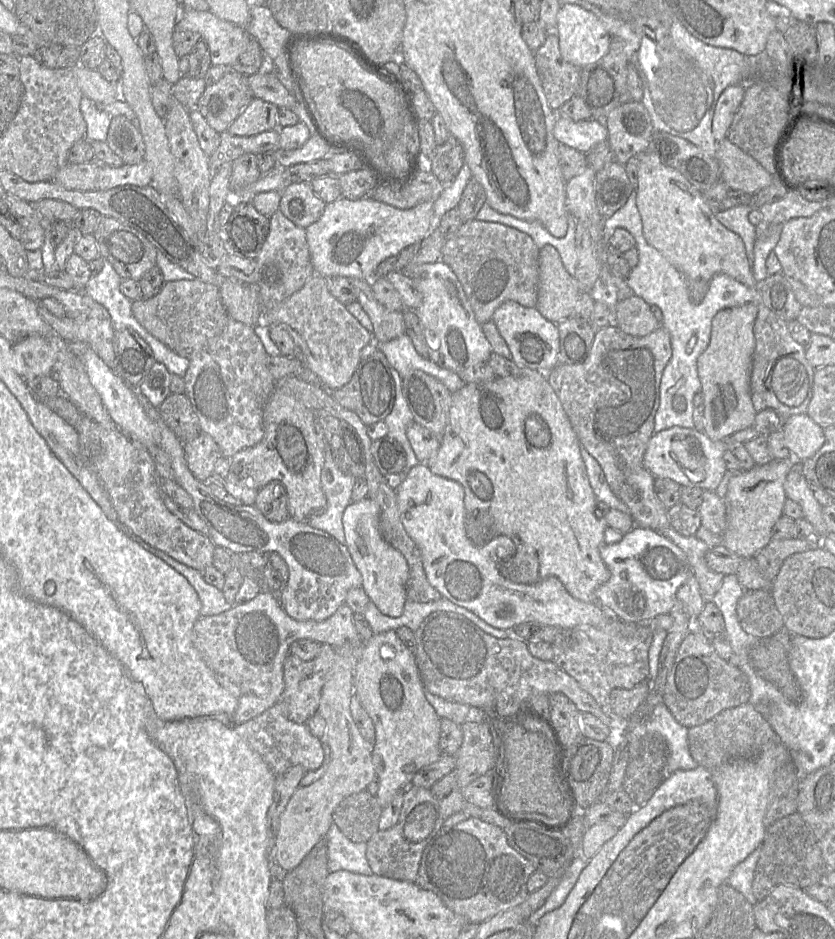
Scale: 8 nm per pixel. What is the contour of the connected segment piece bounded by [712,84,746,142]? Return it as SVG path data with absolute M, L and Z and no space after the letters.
M743 84L730 85L718 98L712 118L712 134L717 142L726 138L734 115L743 100L745 89Z

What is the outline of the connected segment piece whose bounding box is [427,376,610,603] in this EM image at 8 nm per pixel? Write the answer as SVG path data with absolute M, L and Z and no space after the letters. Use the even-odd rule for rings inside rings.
M544 376L542 378L513 378L513 377L506 377L506 378L497 378L491 382L487 383L469 383L465 384L460 390L452 394L452 402L451 407L449 411L449 421L447 424L447 427L445 429L445 432L443 436L440 438L440 447L438 450L438 453L436 457L429 463L427 463L427 466L429 469L436 475L439 475L441 477L453 480L461 484L465 491L465 507L467 509L468 513L471 513L472 515L478 515L480 518L480 524L485 524L490 526L491 525L491 532L494 533L494 535L501 535L503 537L510 538L517 547L517 552L514 557L511 558L510 562L511 566L508 568L508 574L511 576L514 576L516 578L532 578L534 579L534 582L531 584L538 583L542 581L545 578L548 577L556 577L565 587L567 592L575 599L580 600L582 602L591 602L596 603L596 590L606 583L608 579L610 578L610 572L608 568L606 567L605 563L603 562L601 556L600 556L600 548L602 545L604 545L604 531L608 527L606 519L605 519L605 513L602 512L601 509L597 507L598 500L591 488L591 485L589 483L586 467L584 464L584 461L582 459L581 453L580 453L580 445L578 437L571 425L571 422L565 413L562 404L557 397L556 393L554 392L553 388L551 387L550 383L547 380L547 377Z

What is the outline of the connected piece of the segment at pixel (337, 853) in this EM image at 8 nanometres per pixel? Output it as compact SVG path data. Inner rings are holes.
M333 819L325 840L330 872L346 870L366 876L374 875L366 856L367 843L355 843L349 840Z

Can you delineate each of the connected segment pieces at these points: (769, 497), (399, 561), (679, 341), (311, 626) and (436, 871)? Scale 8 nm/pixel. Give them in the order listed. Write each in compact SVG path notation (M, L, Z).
M794 457L772 460L732 477L725 495L727 524L722 544L742 558L754 557L772 539L772 529L783 515L786 500L784 482L796 464Z
M369 497L349 504L342 518L346 547L362 576L362 588L377 609L386 616L397 618L407 600L408 564L404 556L382 536L379 510Z
M634 188L627 202L604 221L604 244L610 244L610 237L616 228L625 228L635 239L638 263L631 269L627 285L633 293L649 305L657 305L662 313L661 325L671 339L672 355L665 366L660 382L660 401L654 419L654 433L679 426L694 428L693 399L701 390L697 361L709 345L712 320L724 309L759 303L758 288L750 288L726 274L718 274L709 282L692 282L678 268L672 265L656 248L645 239L642 219L637 207L637 189Z
M261 590L252 600L233 605L232 609L214 616L200 617L192 629L192 642L213 671L218 682L237 699L234 714L236 725L247 722L275 705L285 689L284 661L290 653L290 646L299 639L309 639L332 647L361 647L360 638L354 622L353 611L343 604L331 617L323 621L300 621L287 615L275 594Z
M469 817L445 834L438 834L422 855L416 883L437 894L467 923L483 923L522 904L529 896L527 882L536 871L508 842L503 829Z

